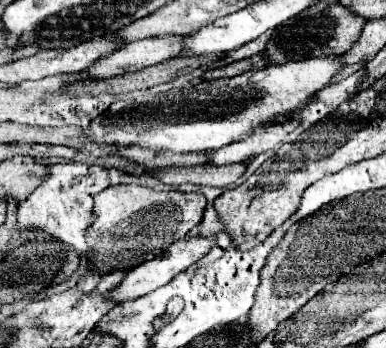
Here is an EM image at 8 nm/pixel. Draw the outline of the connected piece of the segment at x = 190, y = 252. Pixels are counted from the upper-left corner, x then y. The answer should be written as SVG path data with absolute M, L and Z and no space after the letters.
M194 236L194 238L188 238L188 240L178 240L174 242L166 252L162 252L158 258L150 260L150 262L144 262L136 268L132 268L128 272L128 276L116 286L118 294L114 294L114 298L118 298L118 302L126 302L126 300L134 300L134 298L140 298L164 284L168 284L172 278L176 278L180 272L184 272L188 266L196 264L204 254L210 252L210 248L216 244L214 238L202 238L202 236Z

